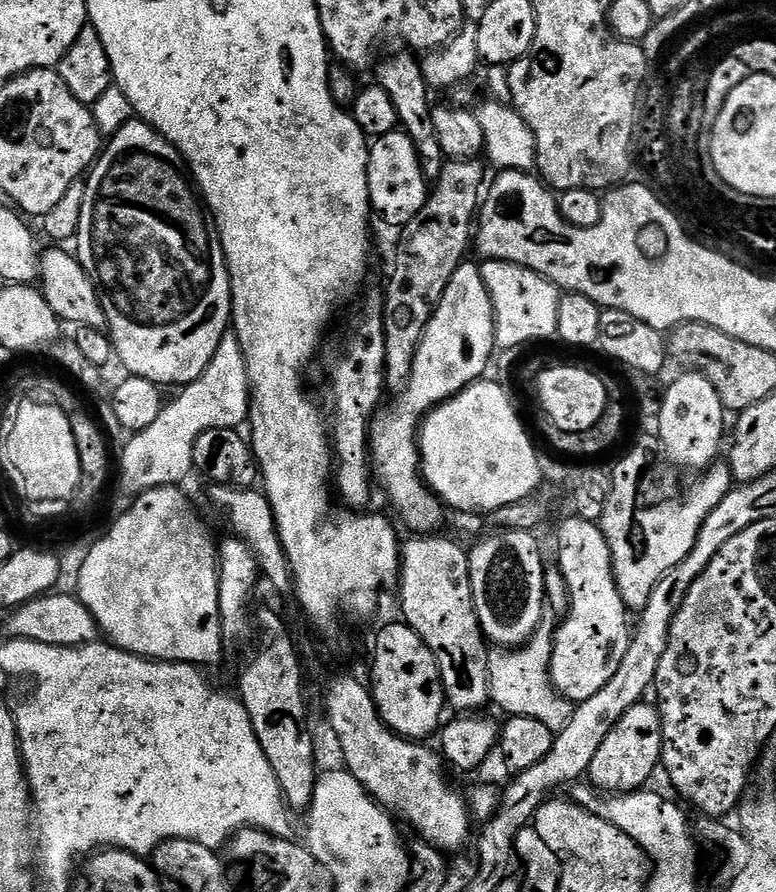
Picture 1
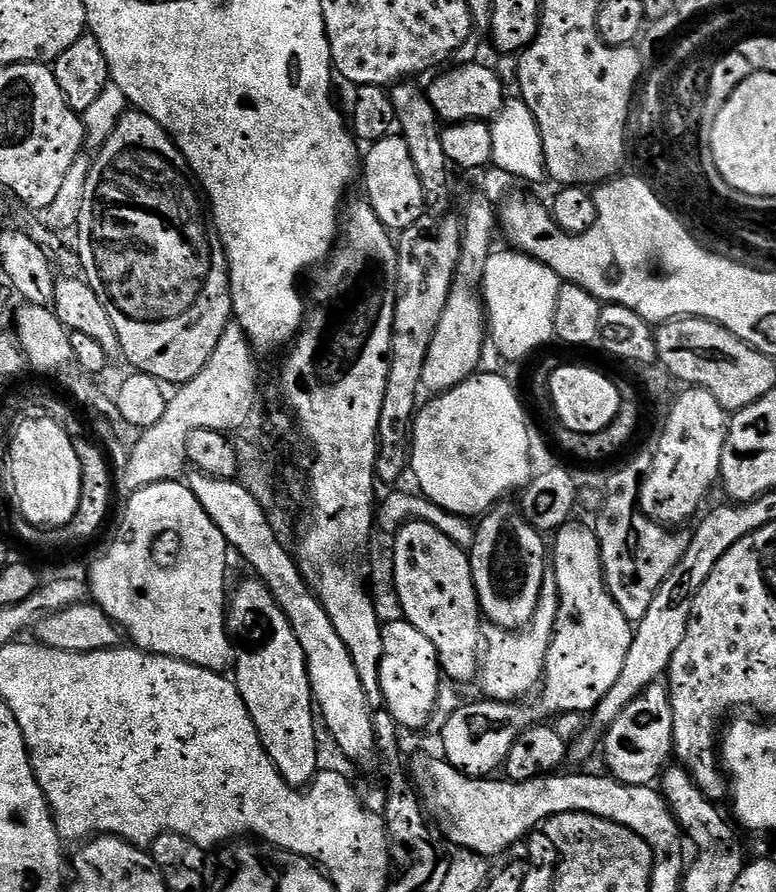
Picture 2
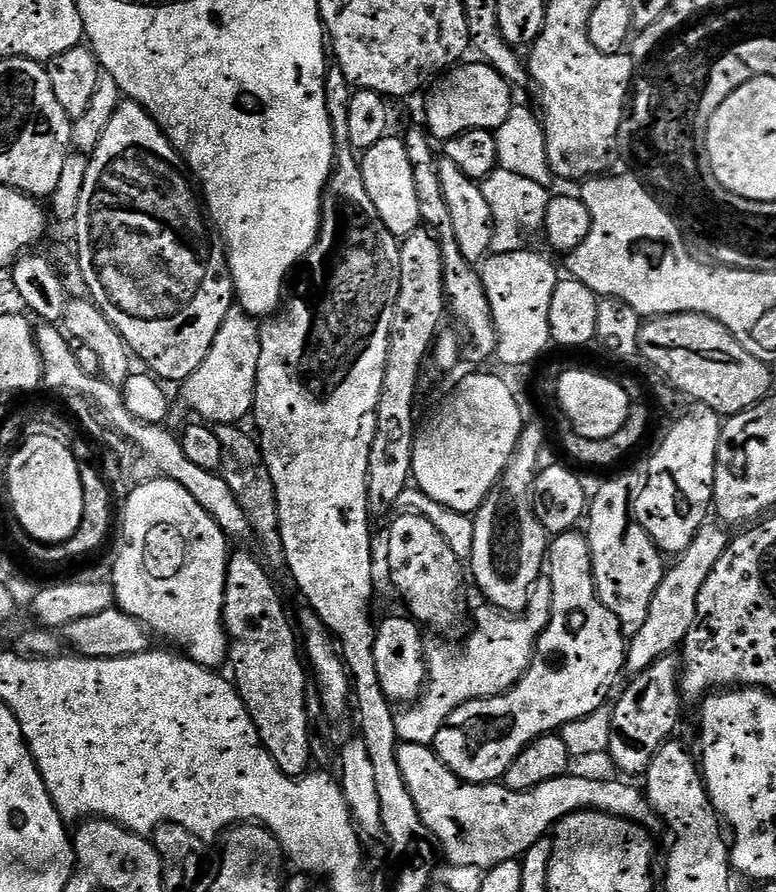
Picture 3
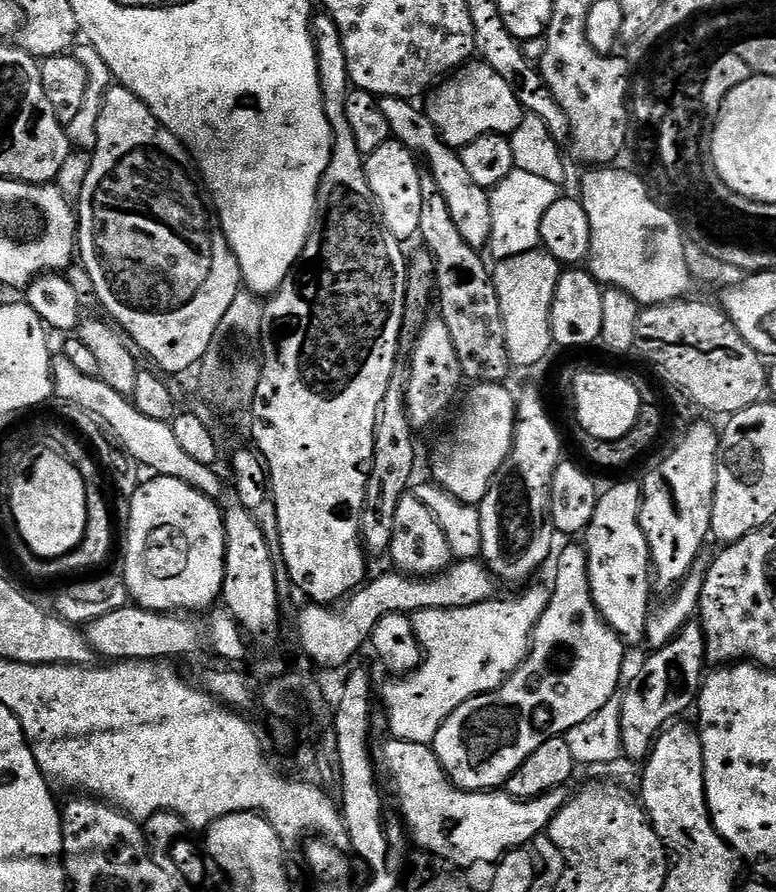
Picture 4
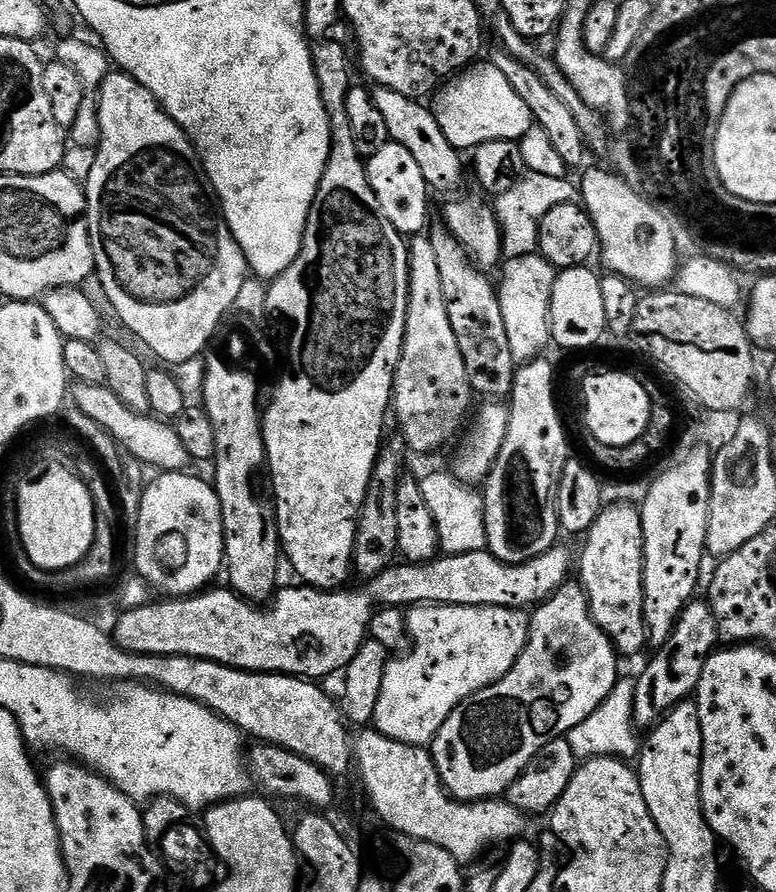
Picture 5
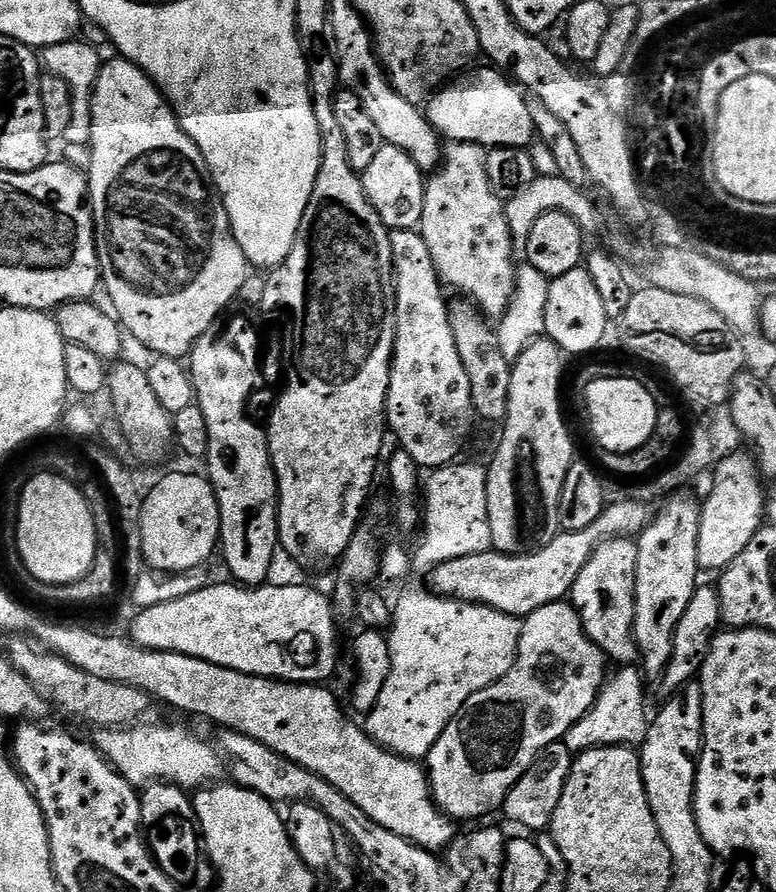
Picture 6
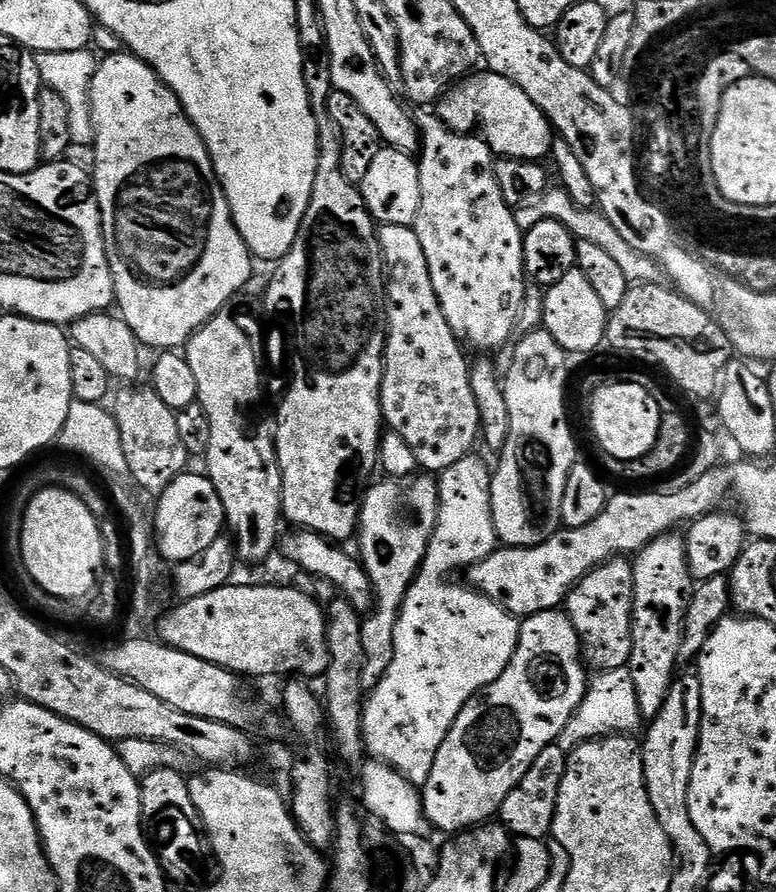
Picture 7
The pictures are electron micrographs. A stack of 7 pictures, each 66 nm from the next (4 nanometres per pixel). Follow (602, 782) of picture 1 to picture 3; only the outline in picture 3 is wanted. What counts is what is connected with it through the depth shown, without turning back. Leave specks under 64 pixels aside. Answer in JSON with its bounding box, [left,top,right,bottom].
[607,655,682,773]

